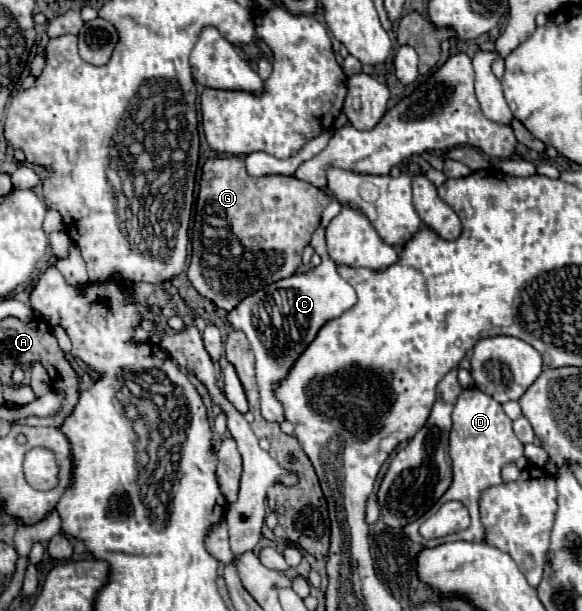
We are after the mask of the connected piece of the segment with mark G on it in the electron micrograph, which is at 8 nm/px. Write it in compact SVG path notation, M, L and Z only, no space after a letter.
M223 156L207 158L201 168L201 186L195 202L191 244L193 256L189 266L189 280L193 288L217 308L231 312L239 302L253 292L295 274L301 266L301 252L309 244L315 226L321 220L323 202L329 204L331 198L323 192L295 176L261 176L255 178L247 172L243 156Z

